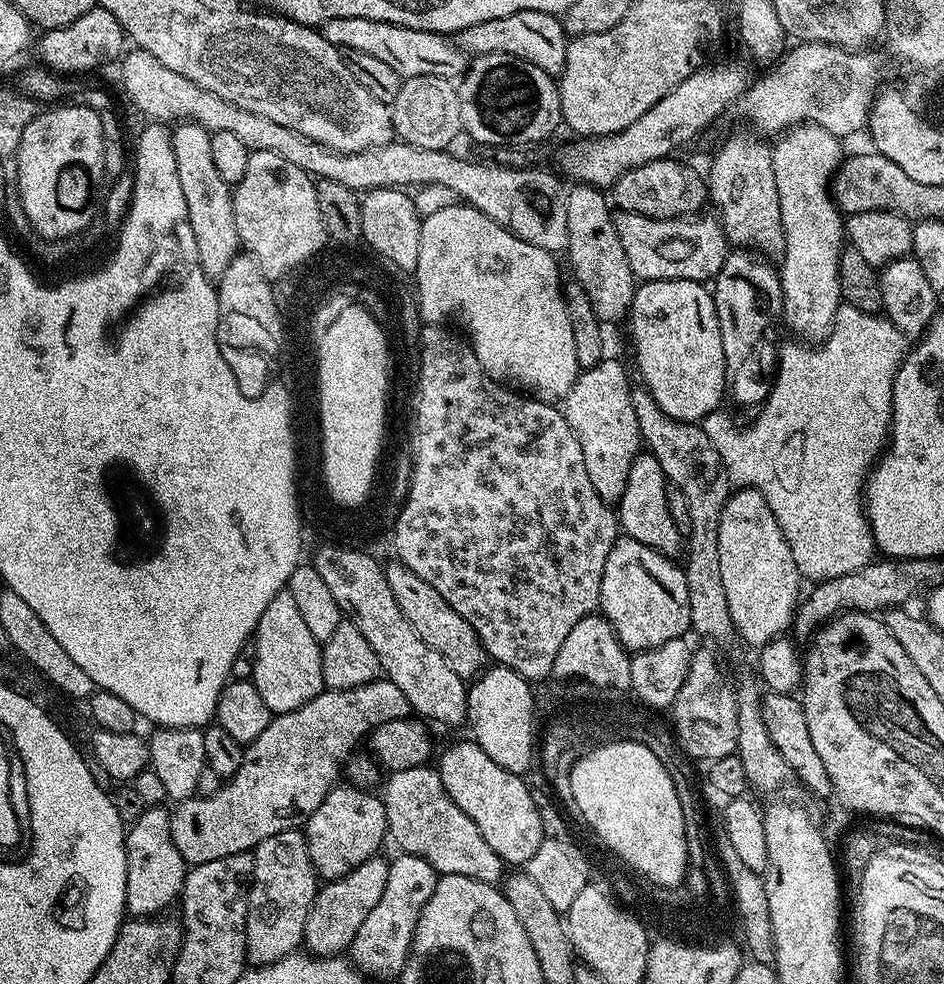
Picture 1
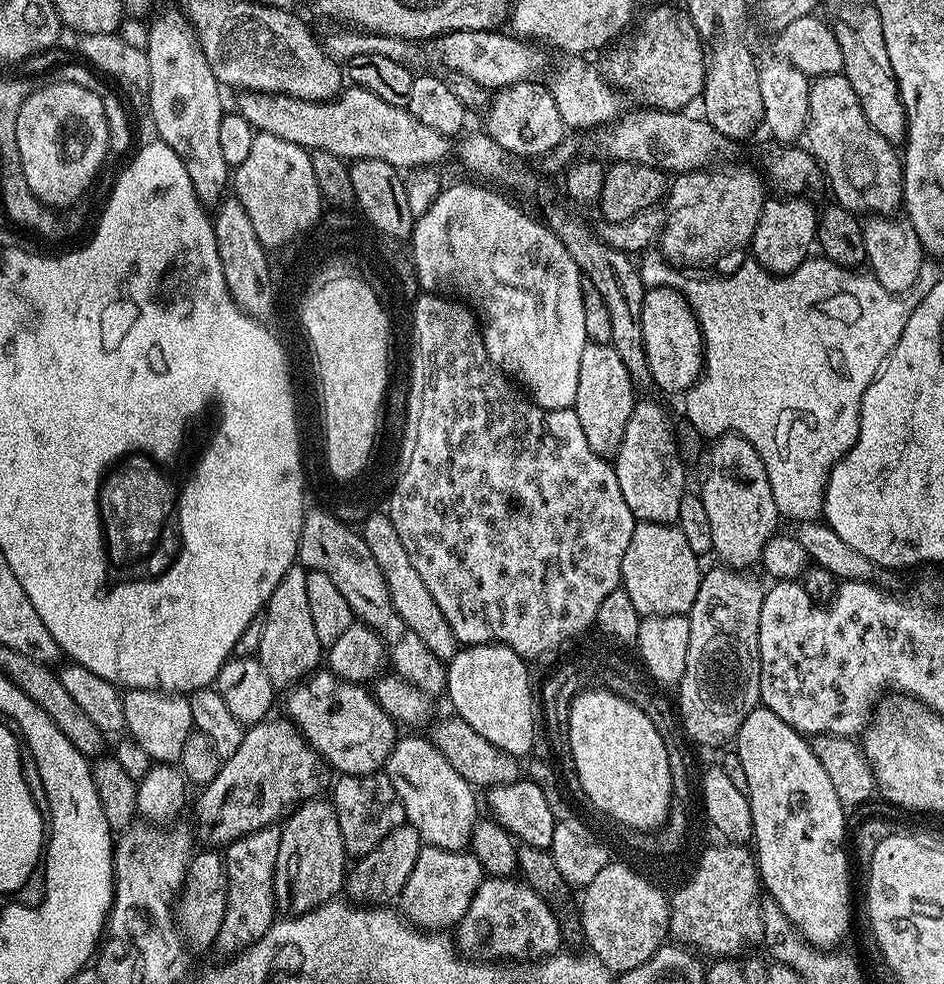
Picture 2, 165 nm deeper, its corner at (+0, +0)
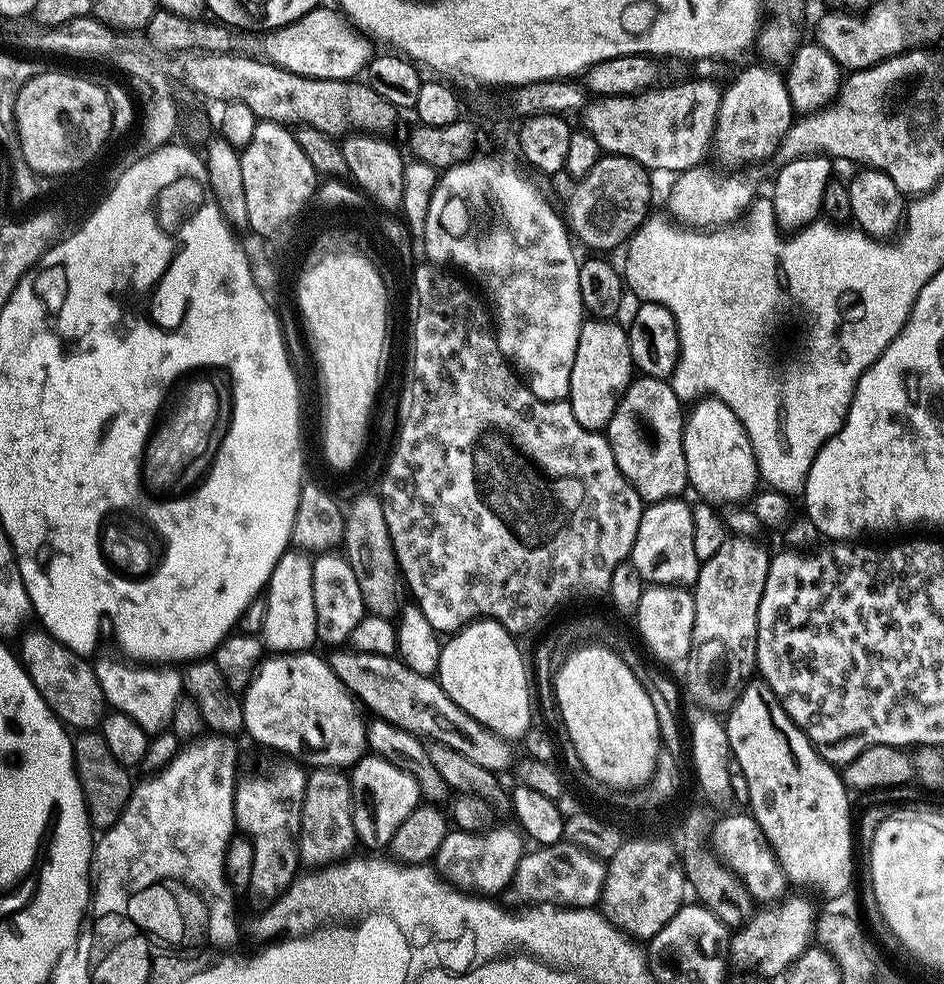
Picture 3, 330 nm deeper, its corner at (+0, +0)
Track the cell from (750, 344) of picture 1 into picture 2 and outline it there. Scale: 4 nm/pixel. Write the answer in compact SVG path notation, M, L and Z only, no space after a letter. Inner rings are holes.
M785 196L783 198L765 199L762 214L758 218L758 226L754 230L754 238L750 249L751 255L767 272L784 276L804 260L809 259L816 239L818 208L811 204L811 199L804 196Z

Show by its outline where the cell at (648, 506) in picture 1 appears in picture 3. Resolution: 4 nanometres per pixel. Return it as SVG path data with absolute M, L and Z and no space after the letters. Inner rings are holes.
M637 375L627 390L622 394L618 406L614 410L614 418L610 418L606 435L610 450L614 450L614 462L618 462L618 470L634 486L640 499L653 504L659 500L671 500L679 497L683 488L689 487L686 470L686 454L684 453L685 405L674 394L671 383L659 376Z

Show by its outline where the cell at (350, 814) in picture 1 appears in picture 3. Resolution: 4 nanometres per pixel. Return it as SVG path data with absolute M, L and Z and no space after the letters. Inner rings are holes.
M365 754L350 769L354 830L356 839L368 850L384 850L391 845L394 834L414 809L422 803L419 781L406 769L375 754Z

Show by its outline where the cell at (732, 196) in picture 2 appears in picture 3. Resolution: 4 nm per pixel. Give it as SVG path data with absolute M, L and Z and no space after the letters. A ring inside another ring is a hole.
M760 64L742 69L733 78L732 85L723 89L714 148L728 160L762 160L766 156L775 157L780 140L792 125L794 109L784 76L776 73L779 71L775 67Z

